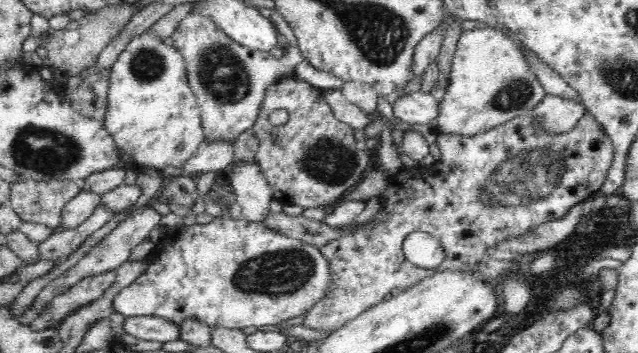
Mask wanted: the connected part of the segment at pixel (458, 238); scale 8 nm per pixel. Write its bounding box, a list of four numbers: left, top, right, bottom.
[303,113,615,333]

